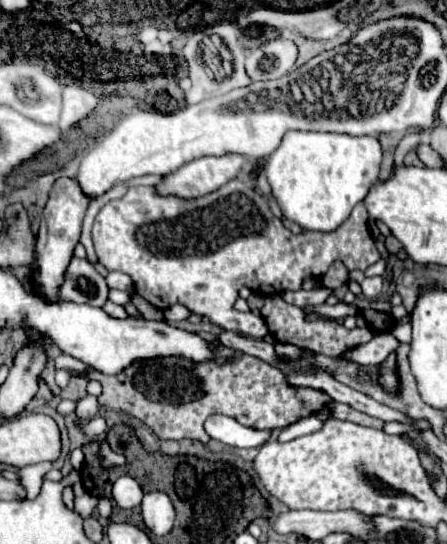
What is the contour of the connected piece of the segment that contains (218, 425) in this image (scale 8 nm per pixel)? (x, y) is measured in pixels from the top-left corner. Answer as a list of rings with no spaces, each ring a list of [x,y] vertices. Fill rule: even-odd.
[[[211,415],[205,421],[205,431],[209,437],[233,447],[257,447],[271,437],[271,431],[245,427],[237,419],[227,415]]]

